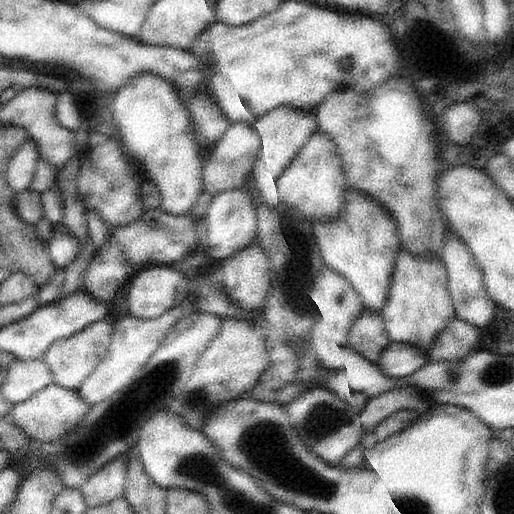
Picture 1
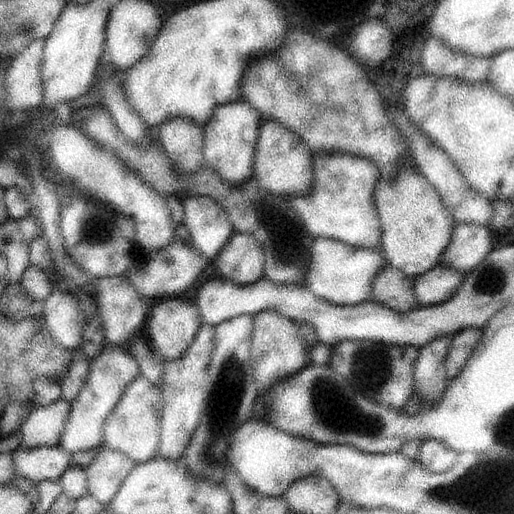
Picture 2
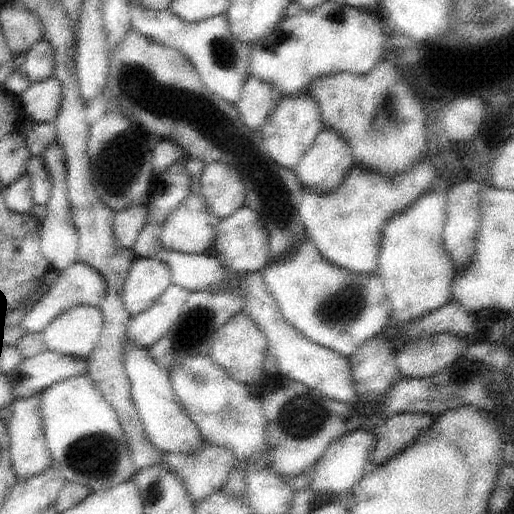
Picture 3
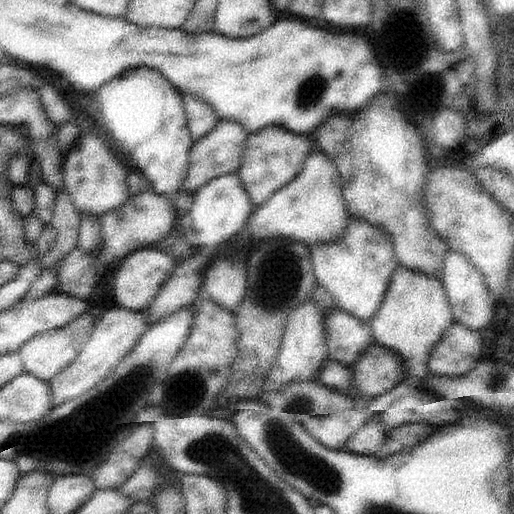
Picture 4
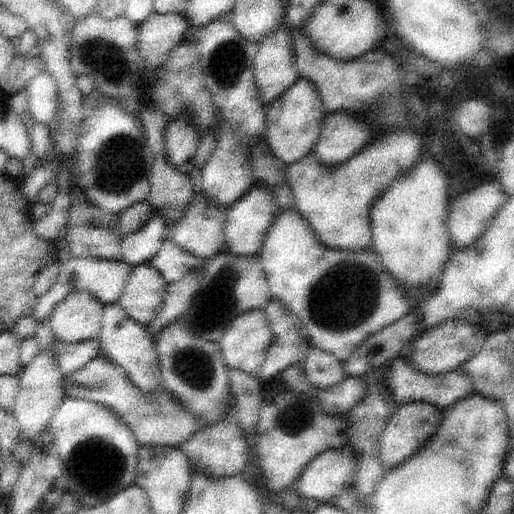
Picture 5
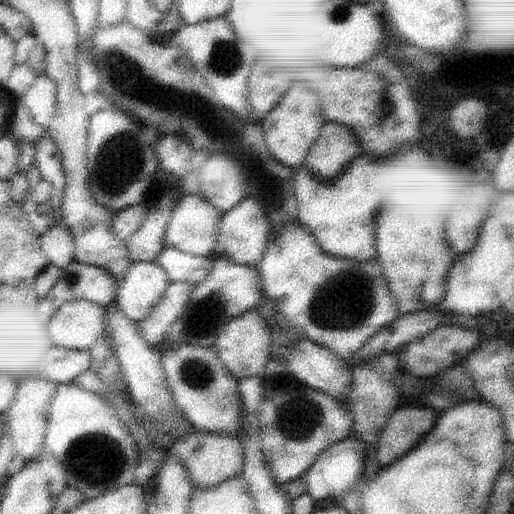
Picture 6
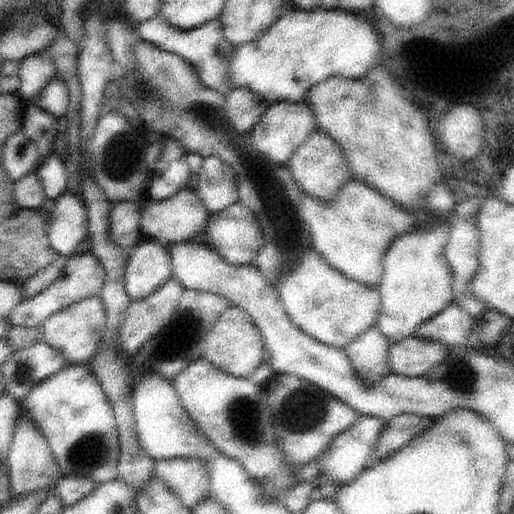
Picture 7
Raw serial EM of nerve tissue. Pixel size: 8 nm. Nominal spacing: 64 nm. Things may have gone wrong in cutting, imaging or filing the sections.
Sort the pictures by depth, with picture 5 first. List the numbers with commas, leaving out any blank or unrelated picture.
5, 6, 3, 7, 2, 1, 4

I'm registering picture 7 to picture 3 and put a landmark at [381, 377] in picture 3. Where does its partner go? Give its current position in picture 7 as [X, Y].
[379, 375]

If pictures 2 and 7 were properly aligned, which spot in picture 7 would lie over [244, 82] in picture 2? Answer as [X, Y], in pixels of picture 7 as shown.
[318, 99]

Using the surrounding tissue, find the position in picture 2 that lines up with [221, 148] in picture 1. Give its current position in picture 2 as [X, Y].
[169, 162]

